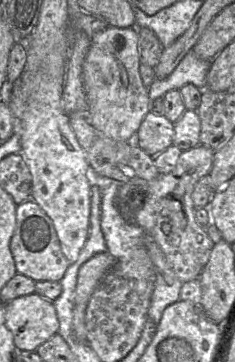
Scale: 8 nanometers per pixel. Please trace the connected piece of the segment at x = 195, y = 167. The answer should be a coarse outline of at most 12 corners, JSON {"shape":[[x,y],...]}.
{"shape":[[215,151],[119,184],[115,207],[160,247],[181,282],[198,279],[214,243],[192,192]]}

